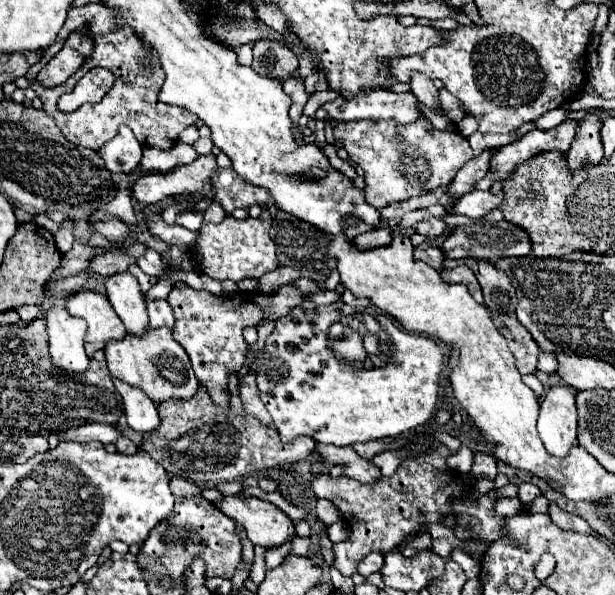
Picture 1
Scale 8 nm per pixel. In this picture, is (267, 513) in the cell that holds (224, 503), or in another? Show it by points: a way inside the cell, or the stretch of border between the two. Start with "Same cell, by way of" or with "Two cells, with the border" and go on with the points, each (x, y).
Same cell, by way of (264, 517)

